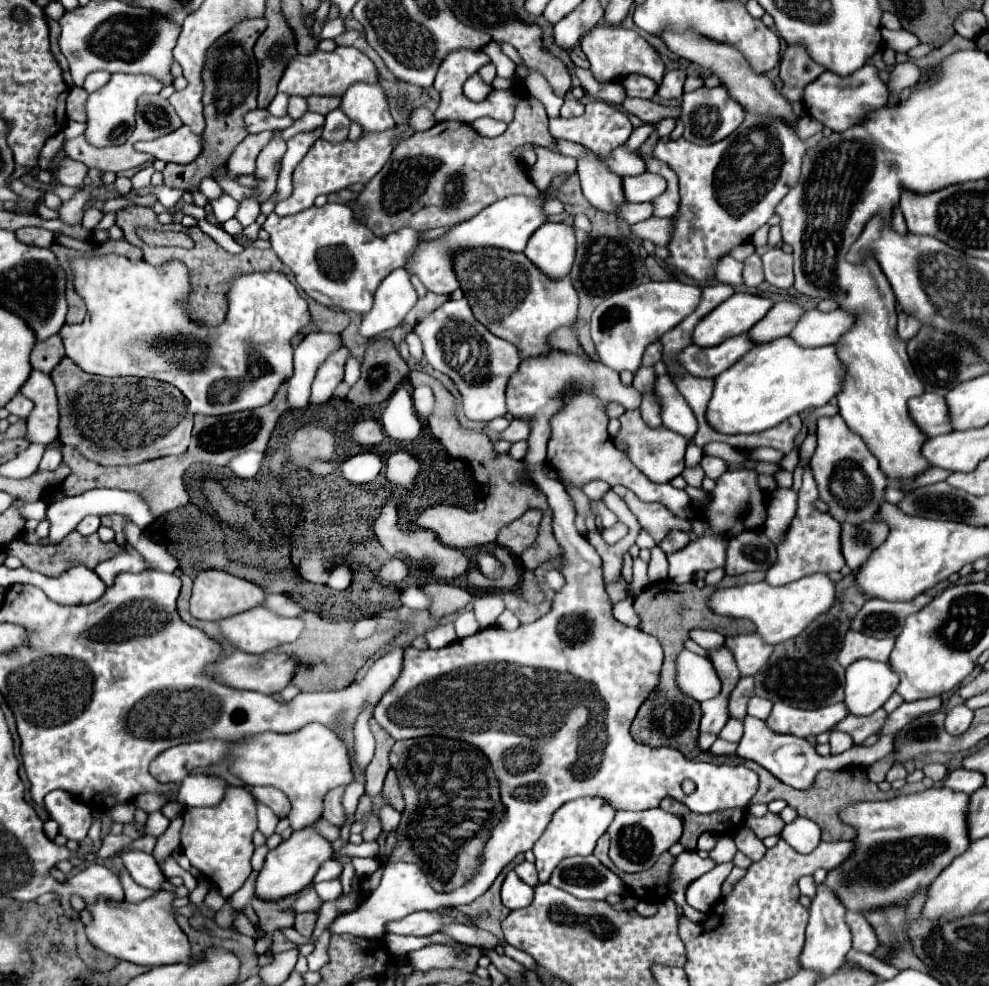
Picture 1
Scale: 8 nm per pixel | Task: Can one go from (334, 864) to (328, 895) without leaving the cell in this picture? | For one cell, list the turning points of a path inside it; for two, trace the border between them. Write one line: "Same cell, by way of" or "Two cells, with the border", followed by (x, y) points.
Two cells, with the border (315, 885), (316, 883), (322, 883), (322, 881), (332, 881), (334, 879), (339, 878)

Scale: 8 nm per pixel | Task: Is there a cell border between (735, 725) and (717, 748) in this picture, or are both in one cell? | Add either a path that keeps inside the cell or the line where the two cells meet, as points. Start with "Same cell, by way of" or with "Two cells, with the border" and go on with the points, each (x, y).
Two cells, with the border (717, 737), (720, 737), (720, 739), (725, 739), (726, 741), (738, 743)

